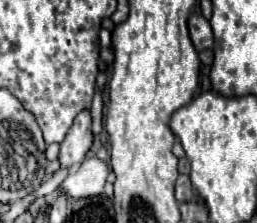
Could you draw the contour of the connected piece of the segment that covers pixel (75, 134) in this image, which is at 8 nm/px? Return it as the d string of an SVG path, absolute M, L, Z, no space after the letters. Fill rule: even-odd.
M81 112L75 118L69 134L61 142L61 154L59 154L61 168L75 168L75 166L79 166L83 162L83 158L87 156L91 144L93 144L91 116L89 116L89 112Z

